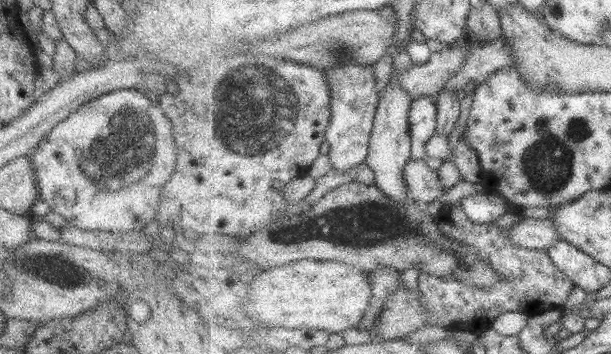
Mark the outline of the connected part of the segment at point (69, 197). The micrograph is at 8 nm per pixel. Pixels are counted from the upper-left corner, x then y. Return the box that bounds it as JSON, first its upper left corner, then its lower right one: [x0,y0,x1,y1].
[30,88,175,233]

